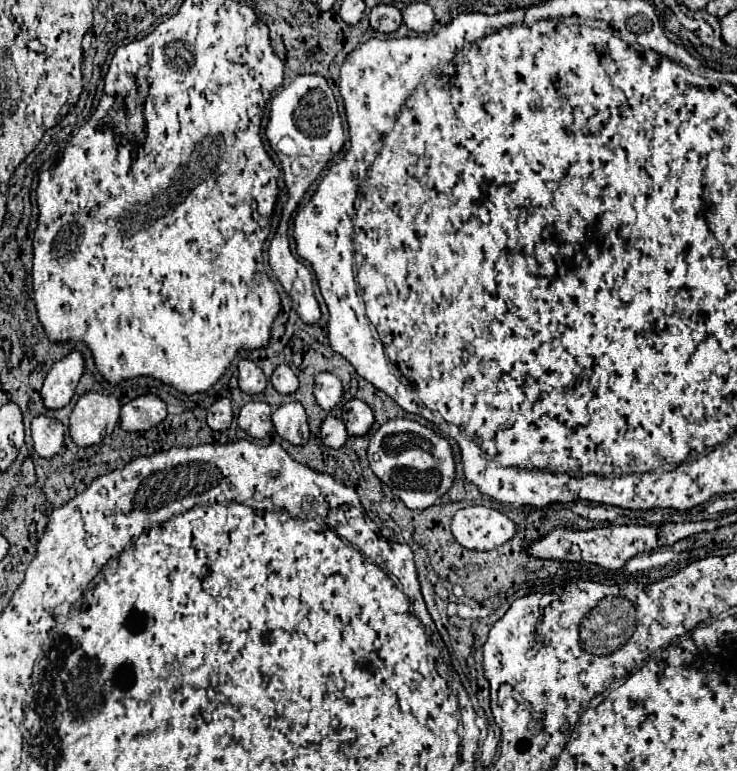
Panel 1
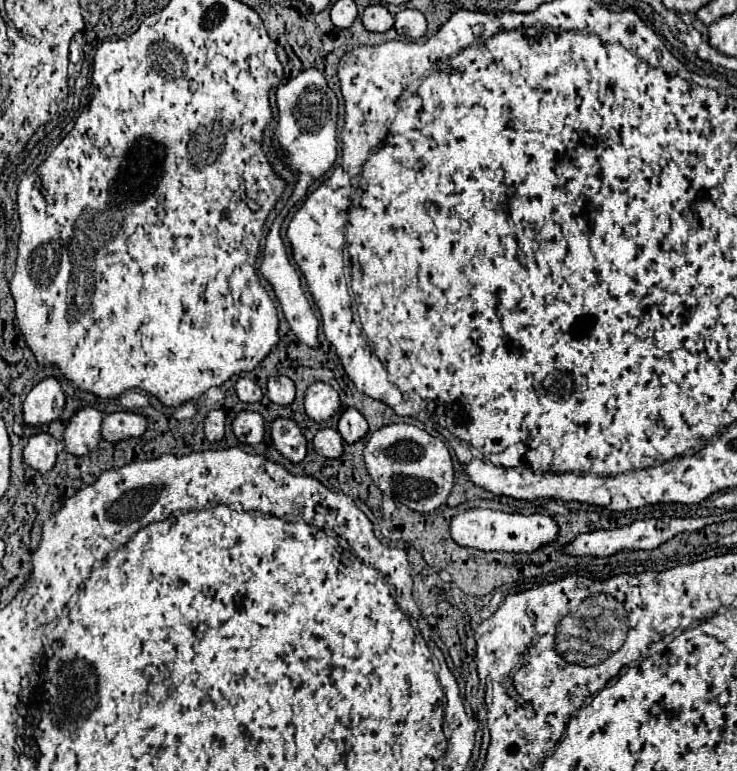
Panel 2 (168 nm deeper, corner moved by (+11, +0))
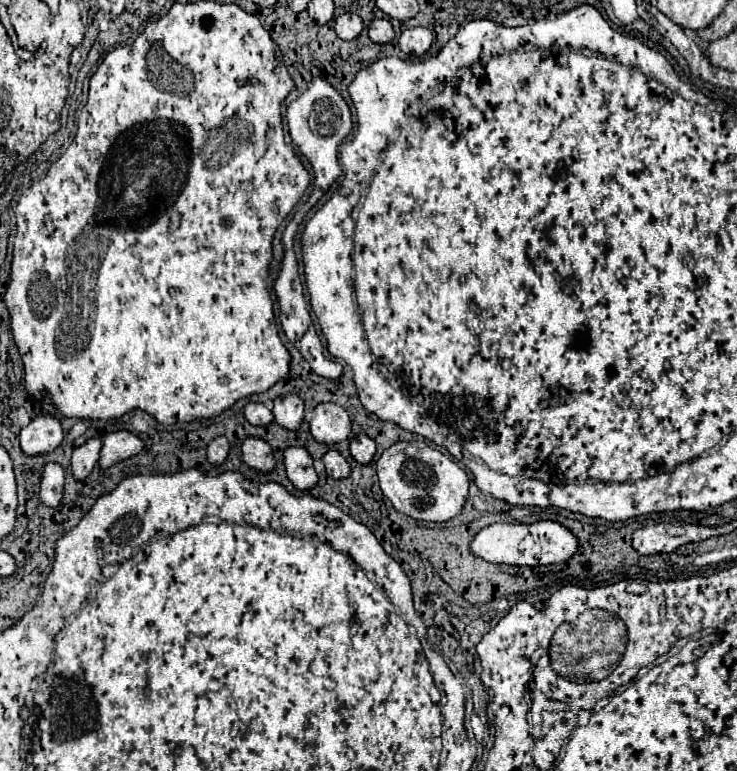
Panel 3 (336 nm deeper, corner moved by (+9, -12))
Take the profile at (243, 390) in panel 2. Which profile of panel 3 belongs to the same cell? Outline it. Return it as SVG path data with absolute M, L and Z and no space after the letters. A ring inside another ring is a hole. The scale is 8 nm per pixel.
M246 403L244 407L244 415L252 425L268 425L274 421L272 411L264 405L264 403Z

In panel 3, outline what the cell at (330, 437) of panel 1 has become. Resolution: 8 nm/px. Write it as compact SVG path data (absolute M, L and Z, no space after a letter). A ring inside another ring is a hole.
M328 449L322 457L322 463L326 467L326 473L334 479L342 479L342 477L348 477L350 475L350 465L348 461L336 451L336 449Z

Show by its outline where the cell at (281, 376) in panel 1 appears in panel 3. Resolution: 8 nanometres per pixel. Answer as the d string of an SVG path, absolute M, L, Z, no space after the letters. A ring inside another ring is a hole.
M288 393L274 399L274 421L284 429L298 429L304 417L304 403L298 395Z

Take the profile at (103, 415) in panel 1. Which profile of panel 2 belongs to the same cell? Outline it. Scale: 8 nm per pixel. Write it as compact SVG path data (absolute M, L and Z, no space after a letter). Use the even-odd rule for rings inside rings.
M84 407L76 415L72 415L64 431L66 451L80 457L86 455L90 449L94 449L100 441L100 425L102 413L92 407Z

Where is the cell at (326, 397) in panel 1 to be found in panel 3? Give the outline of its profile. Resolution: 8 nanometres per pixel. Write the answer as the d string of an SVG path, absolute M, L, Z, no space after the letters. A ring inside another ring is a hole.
M320 403L312 411L310 433L318 443L334 445L350 435L350 417L344 407L336 403Z

